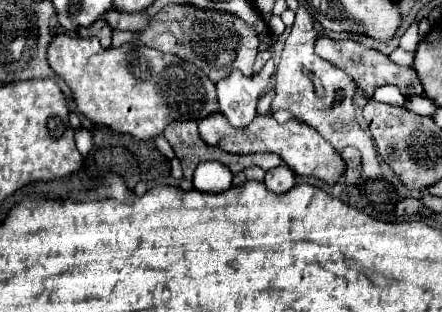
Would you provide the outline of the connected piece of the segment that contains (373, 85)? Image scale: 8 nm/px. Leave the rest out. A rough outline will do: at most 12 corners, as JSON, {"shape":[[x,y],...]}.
{"shape":[[319,37],[315,53],[371,99],[381,85],[423,95],[413,67],[357,41]]}

